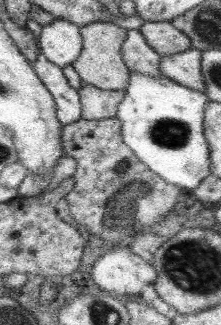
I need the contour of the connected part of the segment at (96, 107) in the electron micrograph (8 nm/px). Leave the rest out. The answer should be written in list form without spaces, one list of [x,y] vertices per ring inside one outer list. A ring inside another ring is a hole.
[[[83,84],[78,93],[82,118],[95,121],[116,117],[125,90],[99,89],[91,84]]]

